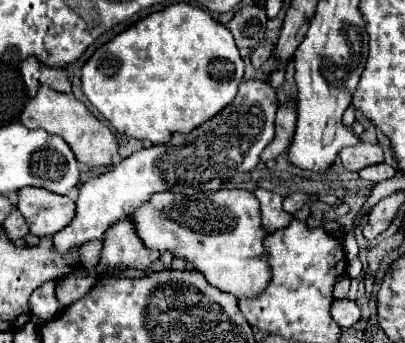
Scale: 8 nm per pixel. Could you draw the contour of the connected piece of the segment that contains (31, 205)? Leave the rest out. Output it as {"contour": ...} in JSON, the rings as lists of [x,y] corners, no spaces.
{"contour":[[[24,188],[24,192],[18,192],[16,208],[38,238],[54,236],[76,214],[76,204],[68,196],[56,196],[54,192],[44,192],[44,188]]]}

